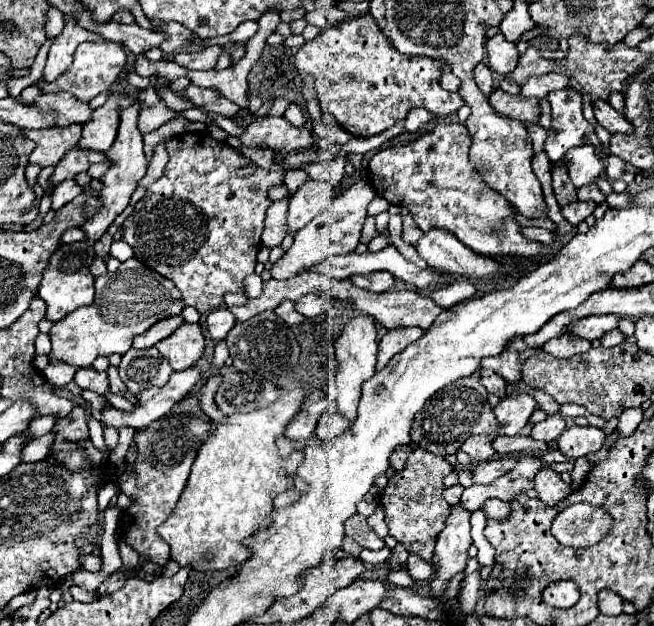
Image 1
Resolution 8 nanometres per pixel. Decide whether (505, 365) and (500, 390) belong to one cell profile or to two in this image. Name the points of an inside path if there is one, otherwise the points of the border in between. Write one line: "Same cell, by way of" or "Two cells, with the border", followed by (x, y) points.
Two cells, with the border (481, 368), (492, 370), (494, 371), (494, 373), (499, 373), (499, 376), (502, 376), (503, 380), (506, 380), (507, 382)

